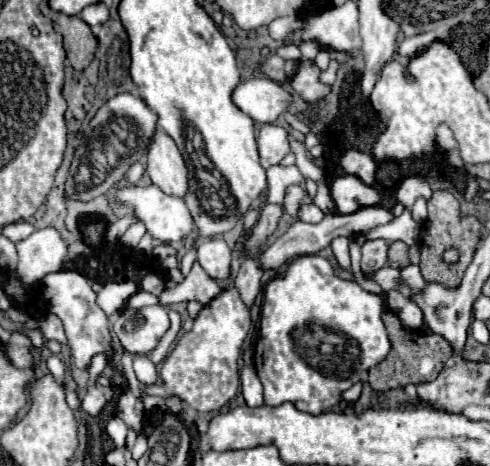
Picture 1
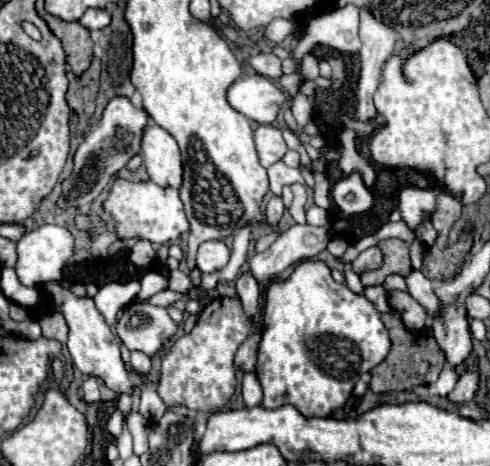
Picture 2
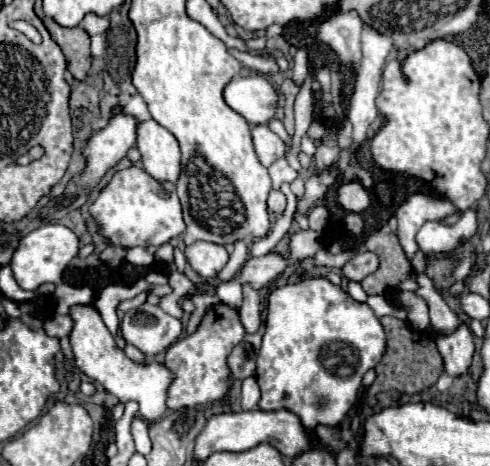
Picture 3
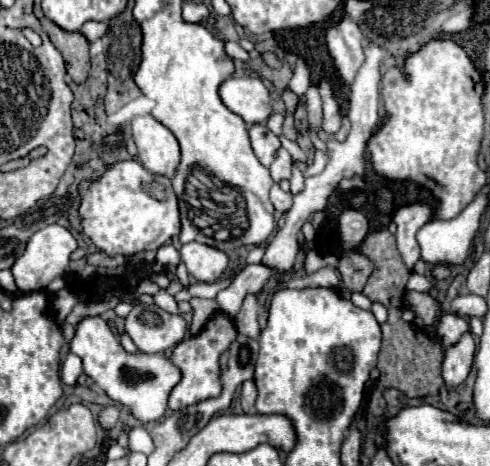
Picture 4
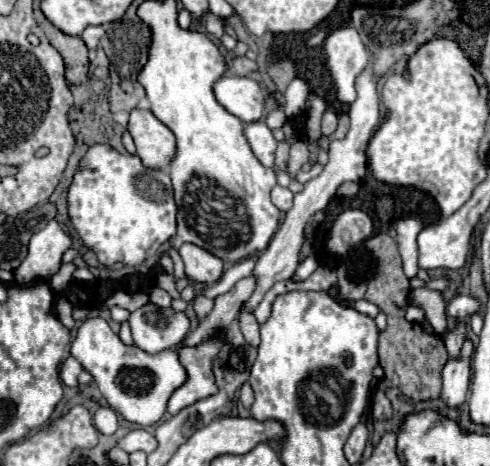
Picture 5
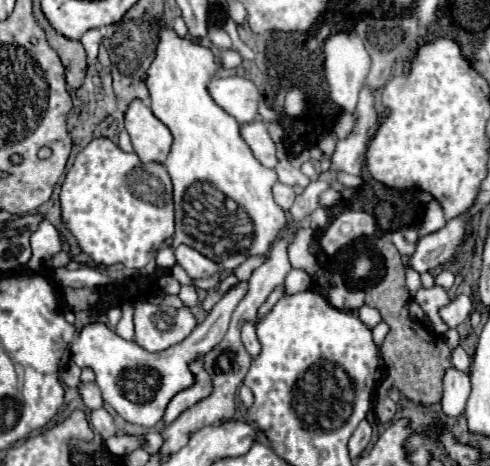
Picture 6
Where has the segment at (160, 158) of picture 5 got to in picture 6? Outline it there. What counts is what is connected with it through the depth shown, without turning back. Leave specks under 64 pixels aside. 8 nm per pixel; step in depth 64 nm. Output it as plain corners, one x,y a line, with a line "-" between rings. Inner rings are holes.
134,100
126,114
126,130
132,138
134,152
140,156
144,164
158,162
164,164
166,156
172,148
172,134
170,130
152,114
148,106
144,106
140,100

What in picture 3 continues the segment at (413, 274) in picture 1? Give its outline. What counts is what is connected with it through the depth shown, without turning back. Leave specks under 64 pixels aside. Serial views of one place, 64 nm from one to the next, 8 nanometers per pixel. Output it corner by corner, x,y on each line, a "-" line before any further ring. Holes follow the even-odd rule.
414,274
414,280
416,280
416,284
418,284
416,296
420,296
420,298
428,304
432,326
434,326
438,332
444,332
444,334
456,330
458,324
460,324
460,318
448,308
446,300
444,300
442,294
436,290
434,282
432,282
426,274

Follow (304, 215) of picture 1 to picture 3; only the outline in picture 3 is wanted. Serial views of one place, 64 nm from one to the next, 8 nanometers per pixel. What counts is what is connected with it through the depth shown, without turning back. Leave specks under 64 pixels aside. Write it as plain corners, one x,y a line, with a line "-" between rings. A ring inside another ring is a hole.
316,206
310,210
308,220
310,220
312,230
324,230
326,222
328,222
328,210
324,206

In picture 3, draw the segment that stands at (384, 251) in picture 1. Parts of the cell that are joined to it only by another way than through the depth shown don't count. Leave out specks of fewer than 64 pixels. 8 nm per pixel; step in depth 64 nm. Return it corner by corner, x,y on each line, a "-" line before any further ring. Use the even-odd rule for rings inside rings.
362,252
358,256
354,256
344,268
342,268
342,274
348,278
348,280
362,280
366,278
368,274
372,274
376,268
378,268
380,260
374,252

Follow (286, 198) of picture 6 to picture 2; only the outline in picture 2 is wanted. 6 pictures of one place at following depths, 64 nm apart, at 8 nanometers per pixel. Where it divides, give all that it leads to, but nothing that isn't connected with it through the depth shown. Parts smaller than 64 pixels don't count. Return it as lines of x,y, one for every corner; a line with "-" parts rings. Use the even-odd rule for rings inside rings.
272,196
270,202
268,202
268,206
266,206
266,226
268,228
276,228
278,222
280,222
280,218
282,218
282,214
284,214
284,202
282,202
282,198

